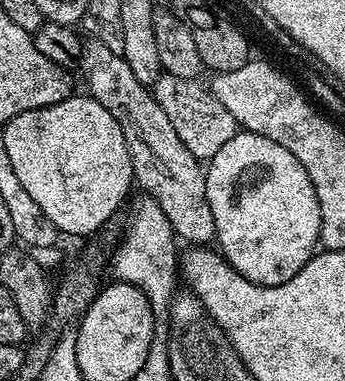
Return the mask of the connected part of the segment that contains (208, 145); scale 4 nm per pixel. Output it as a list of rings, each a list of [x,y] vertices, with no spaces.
[[[163,72],[153,83],[153,93],[157,104],[161,104],[161,112],[169,116],[169,124],[173,124],[185,148],[189,148],[189,152],[193,152],[195,158],[210,160],[217,156],[217,152],[221,152],[224,144],[229,144],[229,140],[233,140],[237,132],[237,123],[233,120],[229,108],[217,101],[214,93],[207,91],[206,94],[199,84],[198,81],[178,78]]]

